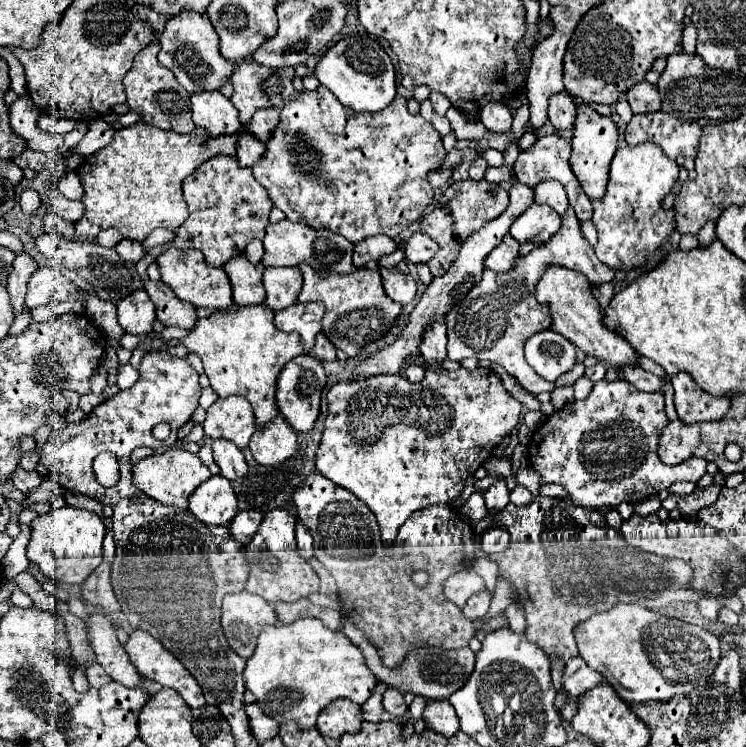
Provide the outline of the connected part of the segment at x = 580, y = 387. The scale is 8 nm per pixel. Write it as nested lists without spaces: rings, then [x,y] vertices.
[[[580,377],[576,383],[574,383],[574,399],[584,399],[590,391],[592,391],[592,381],[588,377]]]

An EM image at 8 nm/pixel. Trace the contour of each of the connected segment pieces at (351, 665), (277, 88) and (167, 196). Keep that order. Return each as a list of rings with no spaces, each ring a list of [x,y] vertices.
[[[298,619],[290,625],[264,627],[258,647],[246,663],[244,679],[268,717],[278,723],[296,721],[304,729],[316,727],[320,711],[332,701],[352,699],[364,705],[376,687],[376,677],[366,667],[362,651],[342,631],[324,627],[320,619]]]
[[[254,61],[238,63],[232,75],[232,85],[234,95],[230,101],[240,111],[242,125],[248,125],[258,109],[284,107],[284,103],[294,95],[292,79]]]
[[[144,121],[116,131],[116,139],[86,157],[78,167],[84,187],[84,217],[76,223],[76,237],[96,237],[108,227],[116,227],[126,239],[144,241],[154,229],[164,227],[176,231],[188,217],[182,197],[182,181],[192,175],[206,159],[218,155],[236,155],[240,135],[212,139],[196,127],[192,133],[180,135],[164,131]]]

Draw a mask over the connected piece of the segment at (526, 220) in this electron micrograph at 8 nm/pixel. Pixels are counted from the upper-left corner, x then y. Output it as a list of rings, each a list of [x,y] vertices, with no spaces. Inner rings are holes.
[[[532,205],[510,227],[510,235],[518,243],[546,243],[560,229],[560,215],[548,205]]]

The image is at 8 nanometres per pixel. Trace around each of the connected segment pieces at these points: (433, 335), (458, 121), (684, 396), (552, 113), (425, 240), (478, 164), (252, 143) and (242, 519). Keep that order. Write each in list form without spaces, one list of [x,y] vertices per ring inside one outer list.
[[[432,319],[426,325],[426,331],[422,335],[422,343],[418,349],[420,349],[422,357],[430,363],[428,365],[430,371],[442,371],[436,363],[446,359],[446,323],[444,323],[444,319]]]
[[[450,107],[446,117],[448,117],[450,125],[452,125],[452,131],[456,133],[456,139],[474,139],[474,141],[480,141],[486,135],[482,123],[472,123],[466,117],[466,113],[462,113],[456,107]]]
[[[678,373],[672,377],[674,385],[674,405],[678,419],[682,423],[700,423],[700,421],[718,421],[730,409],[728,397],[712,397],[702,391],[688,373]]]
[[[566,91],[556,93],[554,99],[550,99],[550,107],[548,107],[548,121],[554,125],[556,131],[566,131],[572,127],[576,119],[576,101],[572,95],[568,95]]]
[[[414,233],[404,245],[404,255],[410,263],[428,263],[438,249],[438,243],[432,241],[428,235]]]
[[[478,157],[478,159],[474,159],[472,161],[472,165],[470,165],[470,179],[474,179],[474,181],[482,181],[484,179],[484,173],[486,173],[486,161],[482,159],[482,157]]]
[[[244,133],[240,139],[240,147],[238,147],[238,163],[240,167],[252,167],[256,161],[260,161],[264,157],[266,145],[260,143],[258,139],[252,139],[250,133]]]
[[[240,511],[236,515],[236,519],[232,519],[230,529],[232,529],[232,537],[240,539],[240,543],[248,545],[254,537],[254,533],[258,531],[260,523],[262,523],[264,515],[256,513],[256,511]]]

